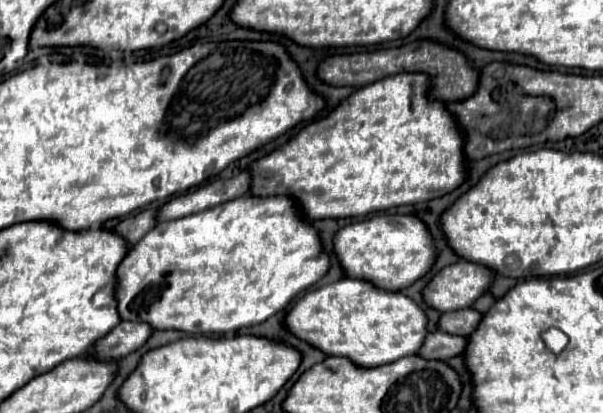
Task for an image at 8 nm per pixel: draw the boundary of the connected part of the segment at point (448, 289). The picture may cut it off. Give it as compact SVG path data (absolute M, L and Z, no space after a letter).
M458 261L438 271L422 289L422 299L436 311L458 311L470 307L492 283L492 273L486 267Z

